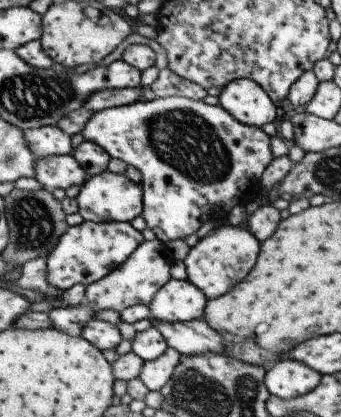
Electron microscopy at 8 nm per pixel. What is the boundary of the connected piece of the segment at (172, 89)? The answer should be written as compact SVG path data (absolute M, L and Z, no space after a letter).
M171 68L159 71L157 79L151 85L157 98L187 96L189 99L201 100L207 97L207 89L194 81L181 77Z

